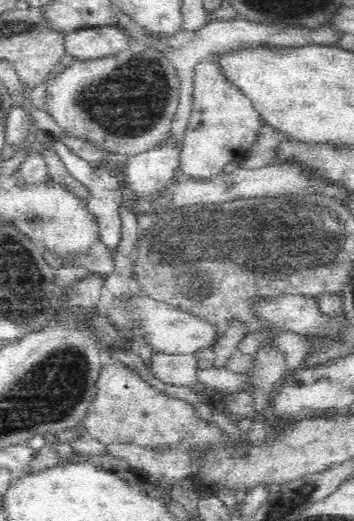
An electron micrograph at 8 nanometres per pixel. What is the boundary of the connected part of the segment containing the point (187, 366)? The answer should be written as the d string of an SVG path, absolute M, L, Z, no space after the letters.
M156 353L153 356L151 372L166 383L176 387L199 389L198 357L196 355L171 355Z

